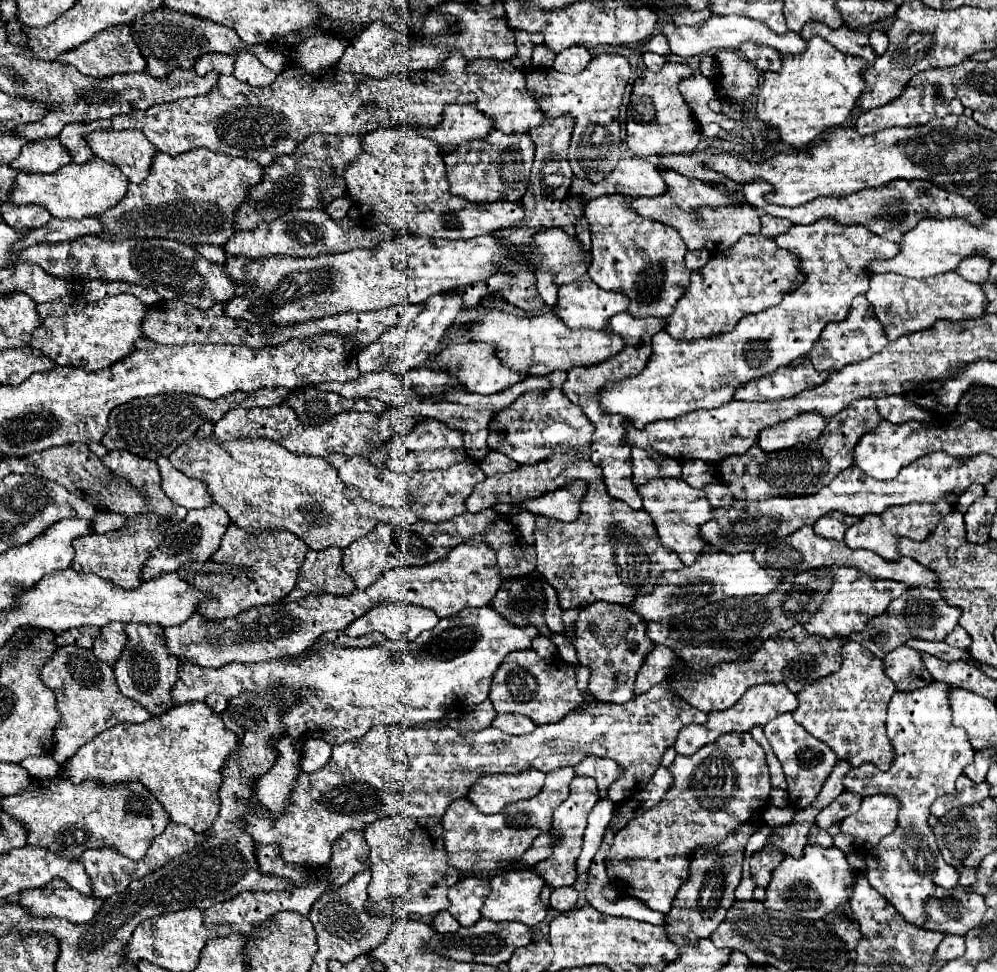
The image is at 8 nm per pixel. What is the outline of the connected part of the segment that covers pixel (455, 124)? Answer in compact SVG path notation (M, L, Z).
M444 105L444 117L440 125L432 129L414 129L422 137L434 141L440 155L456 149L464 141L484 139L494 129L492 119L476 109L476 105Z

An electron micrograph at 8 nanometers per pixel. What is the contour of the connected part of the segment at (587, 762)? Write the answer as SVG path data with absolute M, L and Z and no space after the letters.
M586 757L584 761L580 761L580 765L574 767L576 775L590 775L596 779L598 783L598 791L606 793L608 785L612 785L612 781L616 781L616 777L620 775L620 767L614 761L602 759L602 757Z

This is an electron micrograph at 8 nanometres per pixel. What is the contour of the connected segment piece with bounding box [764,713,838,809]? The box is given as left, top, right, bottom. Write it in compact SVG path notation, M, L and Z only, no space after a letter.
M784 713L784 715L776 717L776 721L770 721L768 725L764 725L764 735L766 735L774 755L782 763L786 783L788 783L790 805L796 809L808 809L808 805L812 805L812 801L816 799L816 793L822 789L826 777L830 775L830 771L838 759L836 753L832 753L832 749L826 743L812 737L802 725L798 725L790 713Z

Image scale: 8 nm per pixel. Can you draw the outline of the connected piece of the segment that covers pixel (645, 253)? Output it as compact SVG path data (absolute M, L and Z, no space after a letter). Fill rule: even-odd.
M604 195L586 203L584 215L590 221L592 233L592 263L590 279L608 291L624 293L630 299L628 313L632 317L668 317L676 303L688 291L690 269L684 265L686 245L678 231L638 215L628 215L620 221L620 213L634 213L618 195Z

